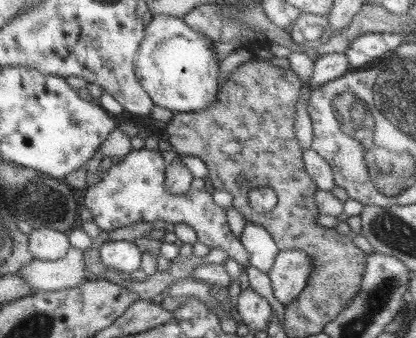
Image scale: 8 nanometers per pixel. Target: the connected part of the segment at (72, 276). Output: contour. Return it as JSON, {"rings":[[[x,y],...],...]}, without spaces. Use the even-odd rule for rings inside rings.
{"rings":[[[71,246],[63,259],[41,261],[33,258],[18,272],[34,292],[63,291],[92,278],[83,263],[83,256],[83,251]]]}

